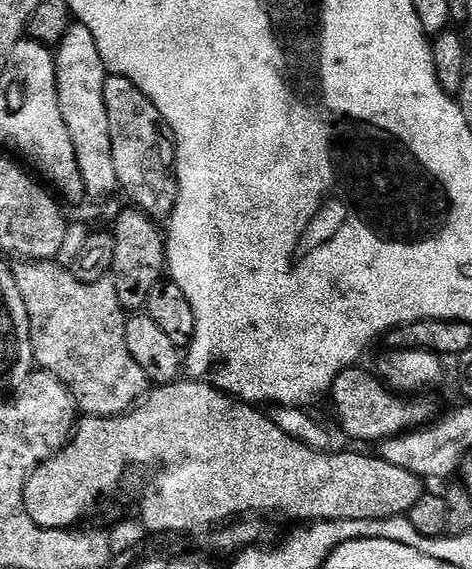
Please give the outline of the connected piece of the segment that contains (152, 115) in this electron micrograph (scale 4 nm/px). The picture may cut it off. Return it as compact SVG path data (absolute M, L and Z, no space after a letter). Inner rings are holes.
M112 74L105 80L105 109L109 111L109 136L111 137L111 155L117 167L119 190L127 193L132 207L138 208L152 220L170 219L177 204L179 185L175 179L175 139L171 137L169 124L157 112L153 100L133 84L133 80L125 80Z

